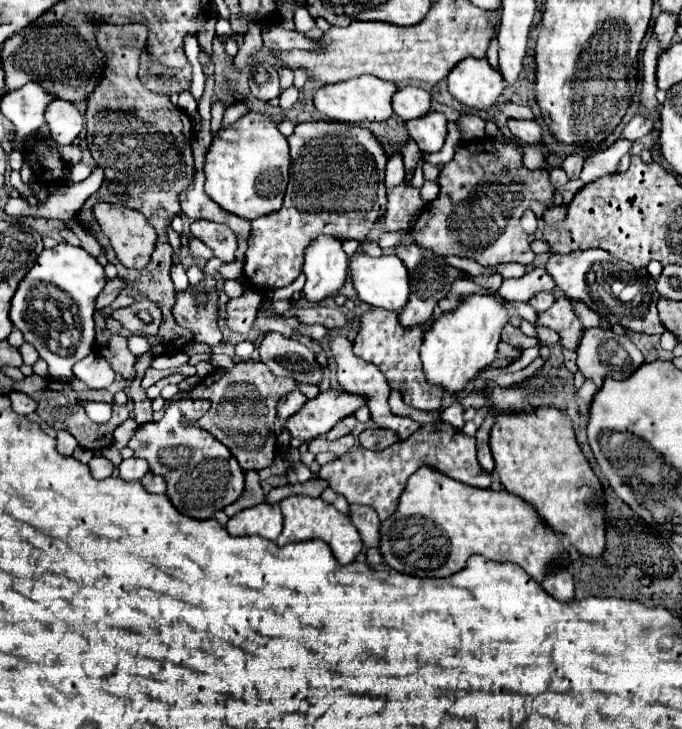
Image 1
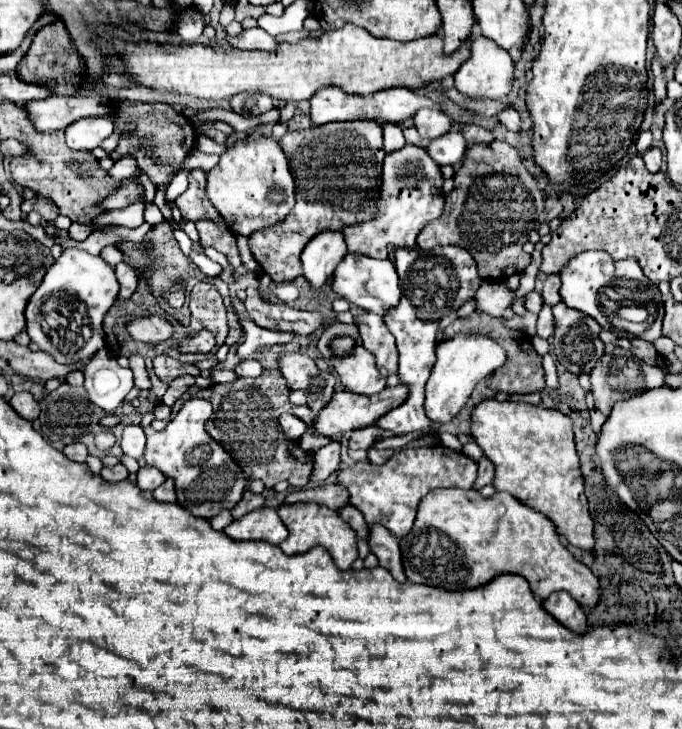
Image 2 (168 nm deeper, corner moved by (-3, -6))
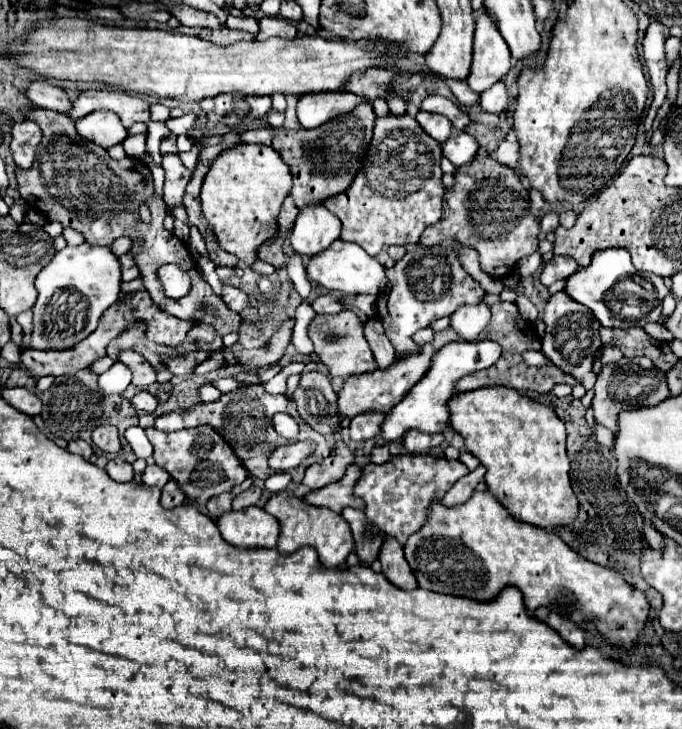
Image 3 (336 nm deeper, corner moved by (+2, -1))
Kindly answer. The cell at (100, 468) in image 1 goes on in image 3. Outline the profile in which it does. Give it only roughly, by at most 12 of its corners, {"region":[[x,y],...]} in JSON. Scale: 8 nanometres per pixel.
{"region":[[111,459],[105,469],[115,481],[131,481],[133,467],[127,461]]}

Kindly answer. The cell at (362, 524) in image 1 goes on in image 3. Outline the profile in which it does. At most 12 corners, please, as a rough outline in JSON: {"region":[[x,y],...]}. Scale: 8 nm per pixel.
{"region":[[385,535],[379,551],[383,575],[401,589],[415,589],[403,547]]}

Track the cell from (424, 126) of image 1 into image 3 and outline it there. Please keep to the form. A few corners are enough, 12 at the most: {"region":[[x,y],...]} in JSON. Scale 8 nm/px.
{"region":[[465,131],[441,145],[455,167],[473,161],[479,143]]}

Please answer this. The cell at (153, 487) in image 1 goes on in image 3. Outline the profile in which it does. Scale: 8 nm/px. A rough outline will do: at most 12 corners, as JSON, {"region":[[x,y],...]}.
{"region":[[173,479],[161,491],[163,507],[177,507],[185,495]]}

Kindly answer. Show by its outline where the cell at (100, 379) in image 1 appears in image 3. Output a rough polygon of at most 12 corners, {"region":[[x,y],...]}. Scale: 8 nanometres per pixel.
{"region":[[115,363],[99,375],[103,395],[123,393],[131,383],[131,369]]}

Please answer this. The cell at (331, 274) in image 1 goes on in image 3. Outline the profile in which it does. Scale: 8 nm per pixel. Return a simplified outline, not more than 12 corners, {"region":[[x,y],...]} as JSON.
{"region":[[323,205],[303,209],[291,247],[315,257],[337,241],[341,221]]}

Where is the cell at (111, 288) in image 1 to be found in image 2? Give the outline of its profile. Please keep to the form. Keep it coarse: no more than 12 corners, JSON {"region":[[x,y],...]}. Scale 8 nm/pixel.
{"region":[[122,260],[116,266],[120,282],[120,300],[134,294],[138,276],[136,270]]}

